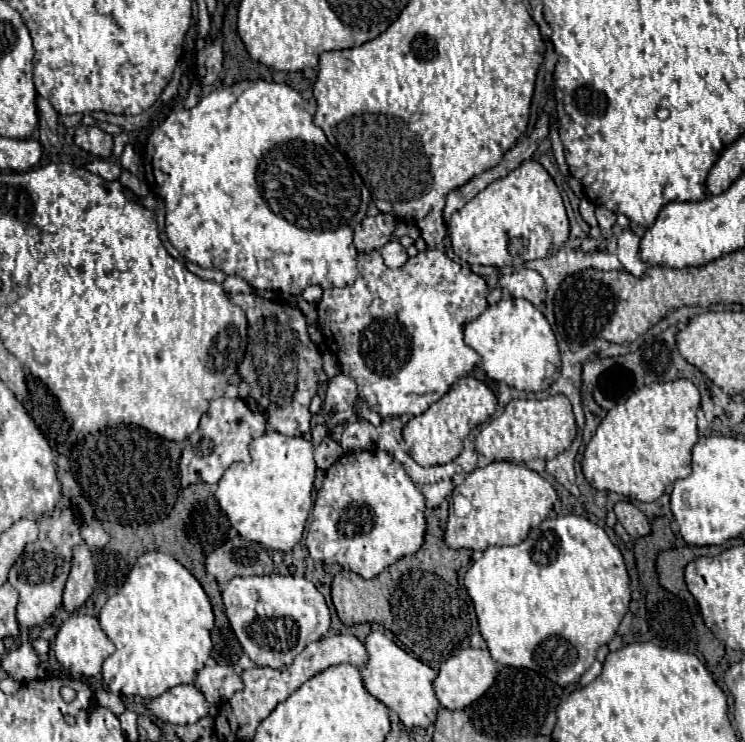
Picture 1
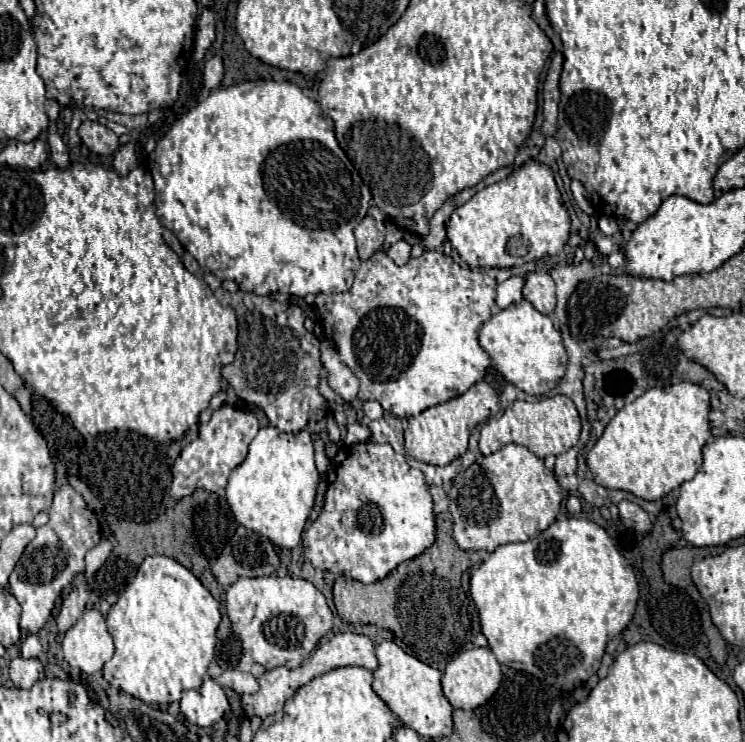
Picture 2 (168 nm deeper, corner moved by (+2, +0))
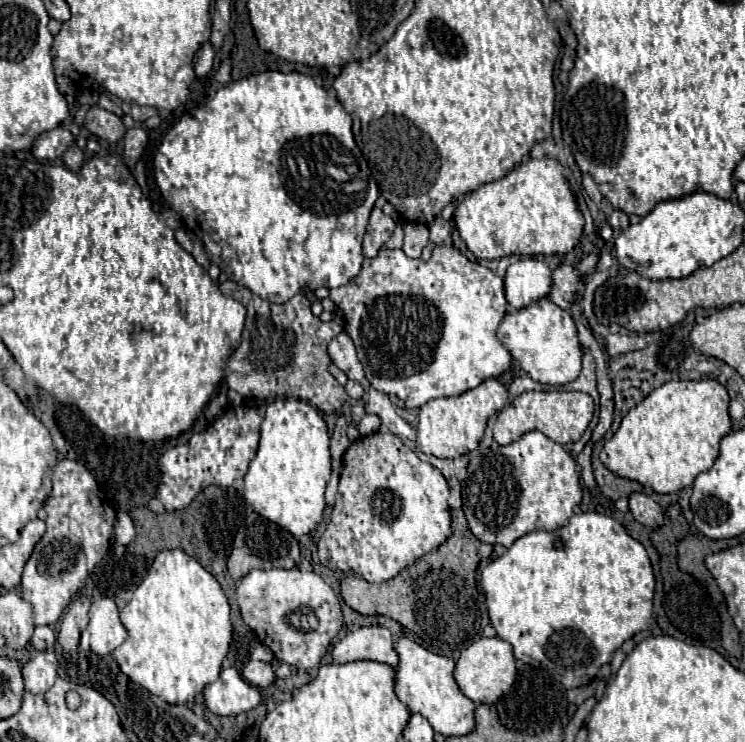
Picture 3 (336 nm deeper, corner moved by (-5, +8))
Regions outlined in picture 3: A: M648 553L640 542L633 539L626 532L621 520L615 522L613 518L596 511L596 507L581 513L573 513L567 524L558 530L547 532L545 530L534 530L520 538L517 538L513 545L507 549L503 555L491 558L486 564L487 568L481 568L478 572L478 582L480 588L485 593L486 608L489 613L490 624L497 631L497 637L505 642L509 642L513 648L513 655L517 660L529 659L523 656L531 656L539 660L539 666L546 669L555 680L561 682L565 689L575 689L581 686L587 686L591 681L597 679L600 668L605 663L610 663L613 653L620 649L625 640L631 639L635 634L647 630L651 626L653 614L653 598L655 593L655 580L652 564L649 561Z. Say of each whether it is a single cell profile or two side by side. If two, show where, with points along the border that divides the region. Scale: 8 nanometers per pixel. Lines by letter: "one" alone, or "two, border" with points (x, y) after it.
A: one

